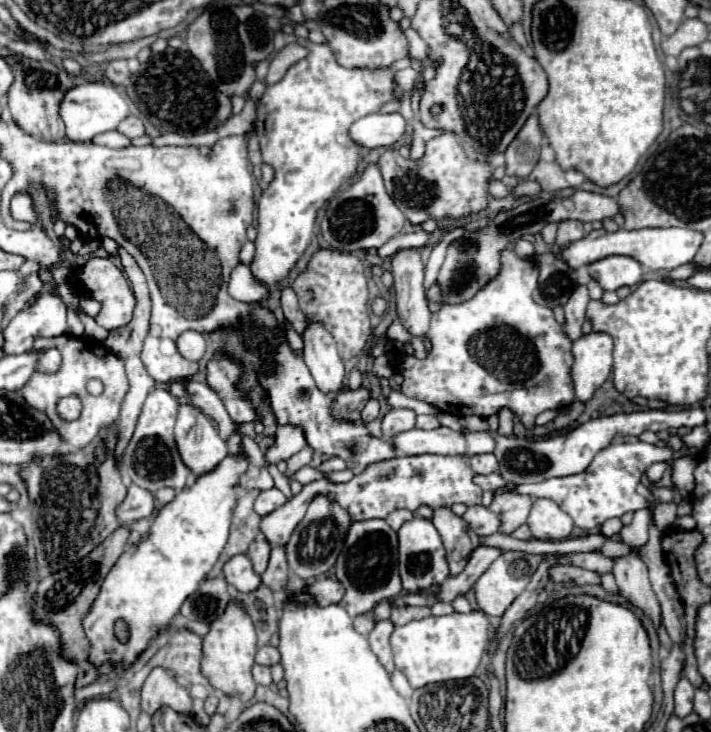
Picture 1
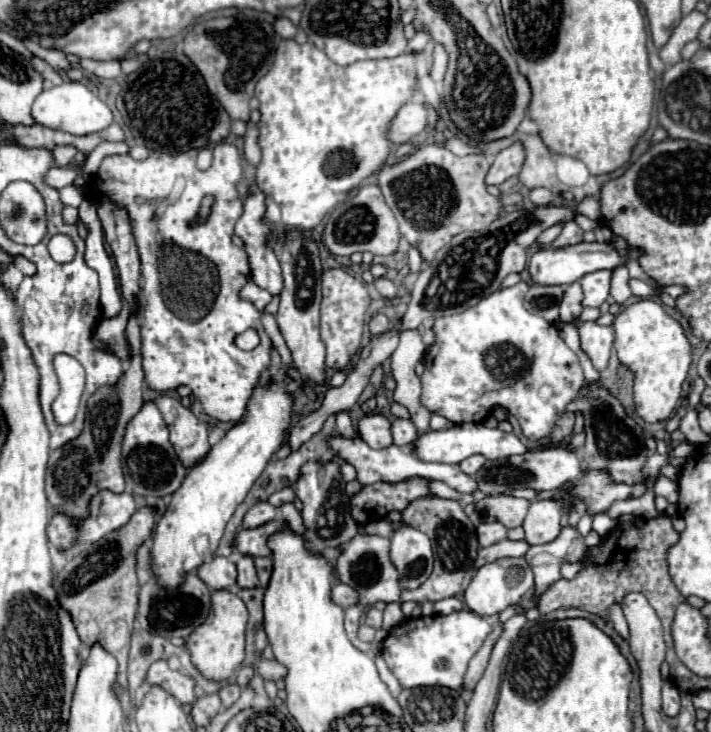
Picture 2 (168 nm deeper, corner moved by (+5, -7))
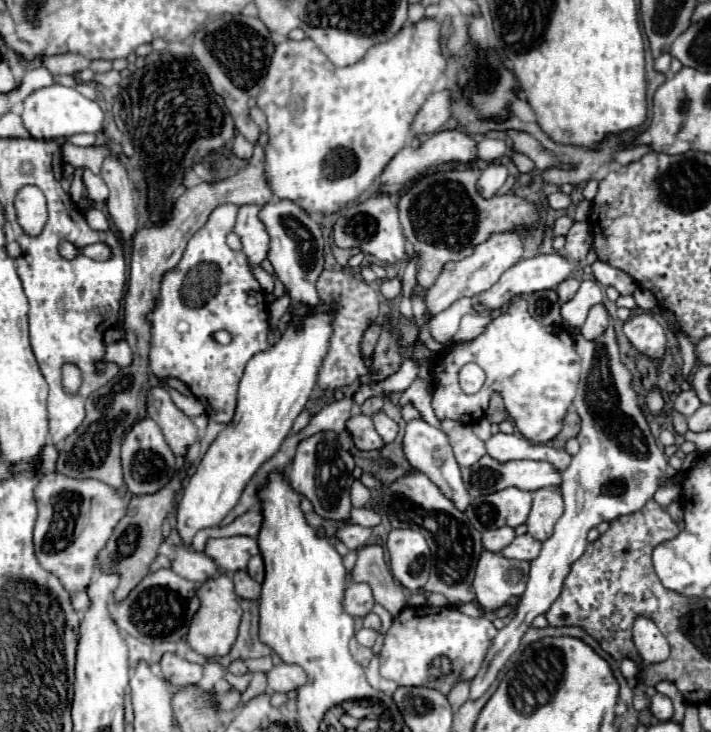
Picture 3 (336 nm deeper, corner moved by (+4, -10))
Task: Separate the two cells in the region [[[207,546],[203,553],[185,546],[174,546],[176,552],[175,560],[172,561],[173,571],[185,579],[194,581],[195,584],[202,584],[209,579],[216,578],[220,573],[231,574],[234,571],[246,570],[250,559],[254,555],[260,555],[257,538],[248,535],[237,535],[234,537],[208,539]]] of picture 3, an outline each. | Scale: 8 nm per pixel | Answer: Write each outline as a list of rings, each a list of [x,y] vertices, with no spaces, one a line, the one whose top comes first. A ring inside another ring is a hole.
[[[248,535],[208,539],[204,549],[219,567],[221,573],[246,570],[250,559],[260,555],[257,538]]]
[[[174,546],[175,560],[172,561],[173,571],[185,579],[202,584],[209,579],[216,578],[221,572],[219,567],[205,552],[200,553],[185,546]]]

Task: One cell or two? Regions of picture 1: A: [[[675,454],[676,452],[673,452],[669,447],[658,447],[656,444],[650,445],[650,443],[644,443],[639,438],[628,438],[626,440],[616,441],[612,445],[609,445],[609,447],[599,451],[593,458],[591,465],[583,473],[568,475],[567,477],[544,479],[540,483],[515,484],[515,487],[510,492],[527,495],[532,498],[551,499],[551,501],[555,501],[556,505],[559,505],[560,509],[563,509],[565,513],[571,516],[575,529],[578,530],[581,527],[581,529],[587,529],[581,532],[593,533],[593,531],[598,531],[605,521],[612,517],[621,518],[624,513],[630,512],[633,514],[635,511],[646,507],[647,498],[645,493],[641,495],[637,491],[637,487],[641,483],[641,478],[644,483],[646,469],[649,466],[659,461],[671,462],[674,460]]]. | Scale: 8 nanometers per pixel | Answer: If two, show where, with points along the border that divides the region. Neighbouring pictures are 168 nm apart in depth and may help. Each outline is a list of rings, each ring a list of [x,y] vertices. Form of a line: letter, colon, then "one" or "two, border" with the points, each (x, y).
A: one

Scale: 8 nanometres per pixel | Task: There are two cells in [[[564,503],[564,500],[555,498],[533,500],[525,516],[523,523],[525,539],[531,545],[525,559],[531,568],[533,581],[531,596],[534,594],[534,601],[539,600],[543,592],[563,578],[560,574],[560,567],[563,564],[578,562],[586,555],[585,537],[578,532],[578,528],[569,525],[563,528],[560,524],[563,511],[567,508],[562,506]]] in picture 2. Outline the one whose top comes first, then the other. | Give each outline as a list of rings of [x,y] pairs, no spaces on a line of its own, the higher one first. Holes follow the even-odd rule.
[[[555,498],[531,501],[523,523],[528,544],[546,544],[558,536],[563,528],[560,520],[567,508],[562,506],[564,503],[564,500]]]
[[[569,525],[561,528],[554,540],[546,544],[531,545],[525,559],[532,573],[533,600],[539,600],[543,592],[563,578],[560,574],[563,564],[583,560],[586,551],[585,537],[578,532],[577,527]]]

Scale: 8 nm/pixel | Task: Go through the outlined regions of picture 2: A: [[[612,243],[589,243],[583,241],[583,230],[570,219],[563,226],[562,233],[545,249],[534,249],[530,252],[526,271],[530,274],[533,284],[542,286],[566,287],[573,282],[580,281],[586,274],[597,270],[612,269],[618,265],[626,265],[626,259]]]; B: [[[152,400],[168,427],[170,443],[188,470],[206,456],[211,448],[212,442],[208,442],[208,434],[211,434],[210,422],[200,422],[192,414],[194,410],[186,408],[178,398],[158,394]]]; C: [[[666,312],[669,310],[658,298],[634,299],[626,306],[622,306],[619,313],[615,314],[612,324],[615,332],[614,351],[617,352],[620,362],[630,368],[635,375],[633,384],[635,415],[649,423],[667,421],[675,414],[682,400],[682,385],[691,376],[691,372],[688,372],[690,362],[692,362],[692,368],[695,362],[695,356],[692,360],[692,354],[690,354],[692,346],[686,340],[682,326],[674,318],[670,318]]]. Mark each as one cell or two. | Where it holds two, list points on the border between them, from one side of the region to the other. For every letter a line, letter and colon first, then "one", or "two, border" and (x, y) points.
A: two, border (583, 241), (561, 247), (550, 246)
B: one
C: one

